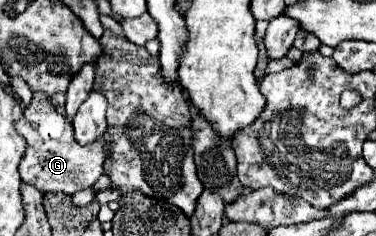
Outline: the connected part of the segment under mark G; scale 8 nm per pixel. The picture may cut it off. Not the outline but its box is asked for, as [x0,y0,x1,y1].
[16,93,106,195]

